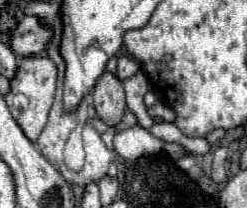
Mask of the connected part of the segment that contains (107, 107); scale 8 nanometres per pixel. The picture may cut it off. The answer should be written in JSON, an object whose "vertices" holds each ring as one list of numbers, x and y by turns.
{"vertices":[[104,71,94,85,92,97,94,97,94,107,98,115,108,125,118,125,122,119,122,113,126,111,122,81,110,71]]}

